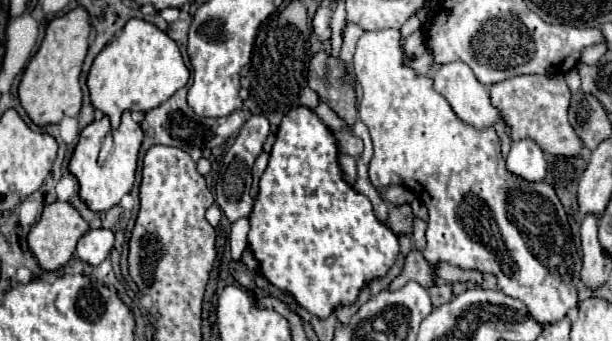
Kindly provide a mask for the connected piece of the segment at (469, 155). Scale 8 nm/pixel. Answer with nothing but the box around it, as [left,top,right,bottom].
[355,30,581,324]

